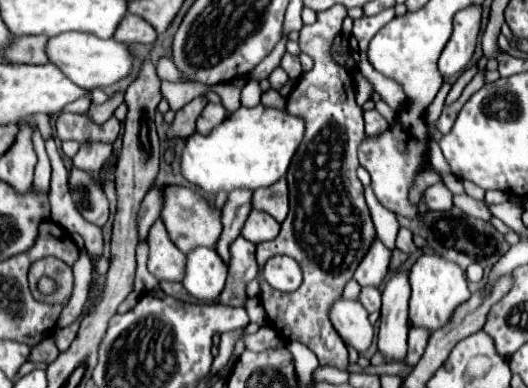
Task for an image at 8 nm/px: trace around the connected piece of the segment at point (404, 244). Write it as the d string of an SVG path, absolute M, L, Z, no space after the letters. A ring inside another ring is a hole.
M401 227L397 234L396 247L404 253L411 254L417 250L413 242L413 234L407 228Z

